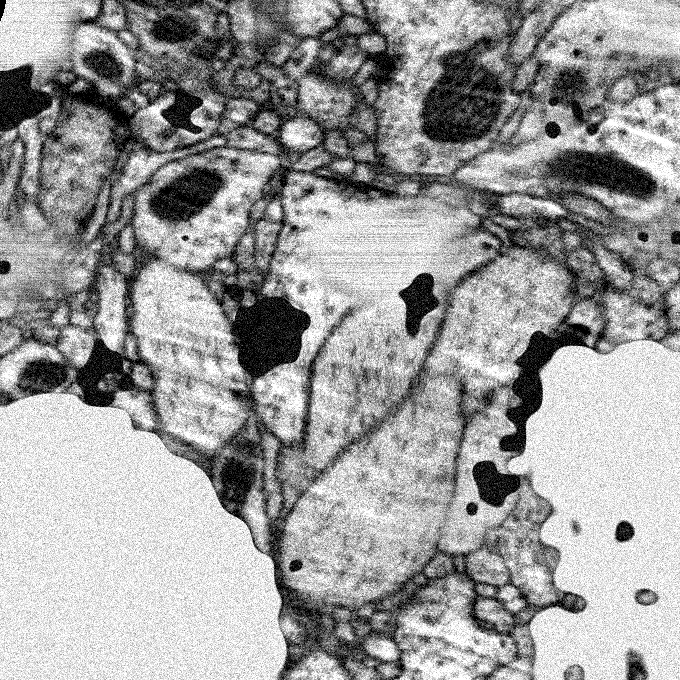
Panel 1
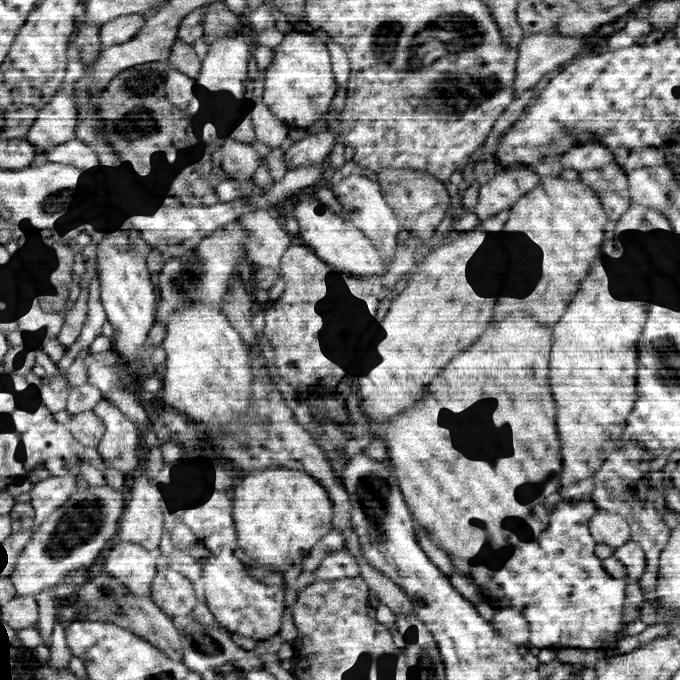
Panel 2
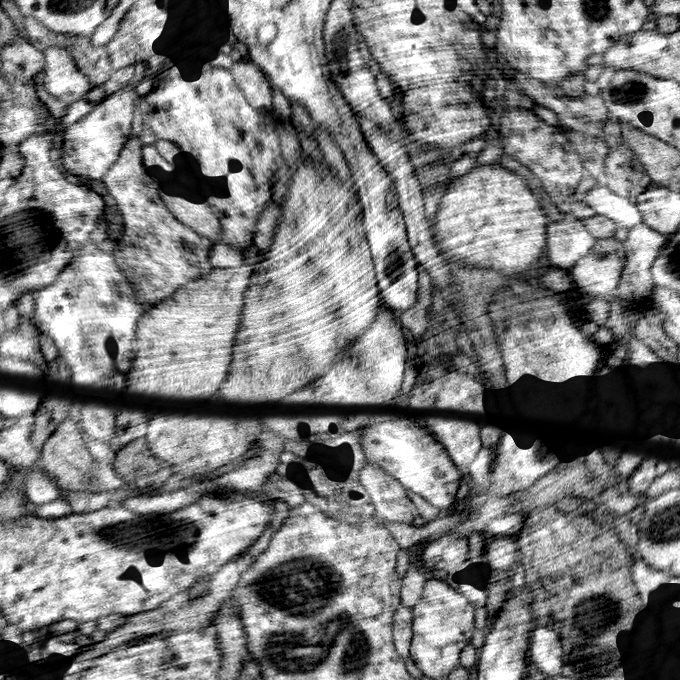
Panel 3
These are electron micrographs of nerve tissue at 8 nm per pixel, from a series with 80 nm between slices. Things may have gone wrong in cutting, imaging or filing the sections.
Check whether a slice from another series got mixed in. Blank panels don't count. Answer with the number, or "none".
none

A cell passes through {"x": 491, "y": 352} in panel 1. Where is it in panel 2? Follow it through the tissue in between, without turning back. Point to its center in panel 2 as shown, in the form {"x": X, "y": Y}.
{"x": 551, "y": 239}

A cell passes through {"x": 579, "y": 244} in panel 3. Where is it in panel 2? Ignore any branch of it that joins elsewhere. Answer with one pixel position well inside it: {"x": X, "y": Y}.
{"x": 241, "y": 605}

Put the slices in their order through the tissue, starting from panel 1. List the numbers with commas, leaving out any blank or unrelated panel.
1, 3, 2

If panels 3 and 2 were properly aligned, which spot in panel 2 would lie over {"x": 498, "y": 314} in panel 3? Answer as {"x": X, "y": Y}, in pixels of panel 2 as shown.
{"x": 263, "y": 434}

